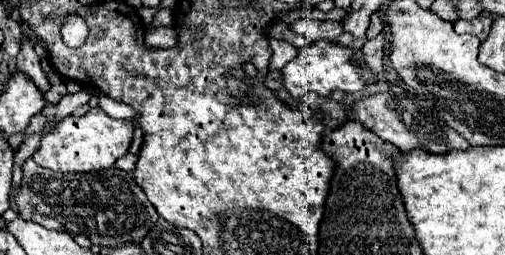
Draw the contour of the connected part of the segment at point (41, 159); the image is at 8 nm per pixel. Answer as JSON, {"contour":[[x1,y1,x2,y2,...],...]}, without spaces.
{"contour":[[92,108,80,118,66,116,50,134,42,136,42,144,32,158,38,166,54,172,100,172,112,168,128,152,134,128,130,120,114,120,102,108]]}

